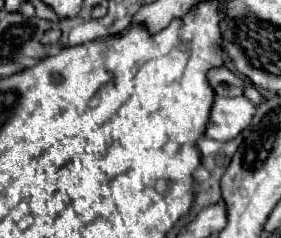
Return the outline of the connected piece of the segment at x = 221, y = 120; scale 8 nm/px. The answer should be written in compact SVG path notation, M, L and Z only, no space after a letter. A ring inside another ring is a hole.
M216 96L210 122L206 128L206 138L228 142L250 126L254 114L256 114L256 106L246 96L238 96L238 98Z

